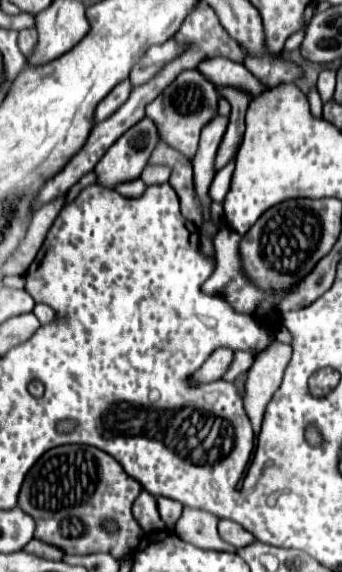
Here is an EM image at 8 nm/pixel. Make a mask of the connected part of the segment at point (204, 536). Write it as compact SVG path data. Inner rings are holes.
M183 508L183 514L175 526L175 534L199 548L213 548L213 538L215 538L215 528L217 528L217 518L209 512L197 510L197 508Z

